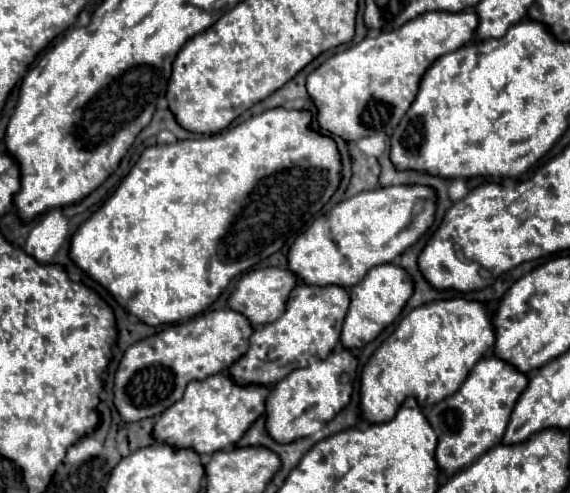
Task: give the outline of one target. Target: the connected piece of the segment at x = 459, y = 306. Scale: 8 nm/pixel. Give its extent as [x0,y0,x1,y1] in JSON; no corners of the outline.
[359,299,491,423]

